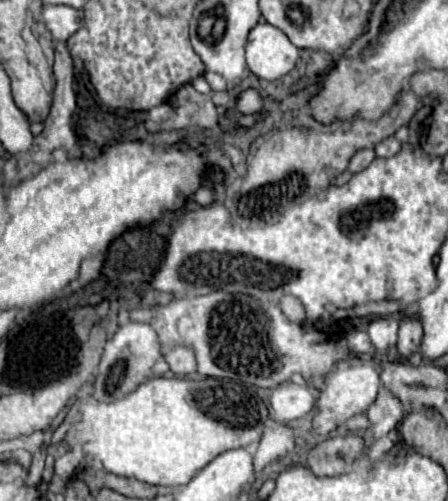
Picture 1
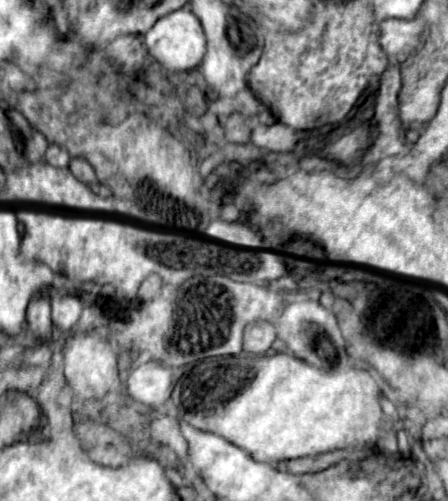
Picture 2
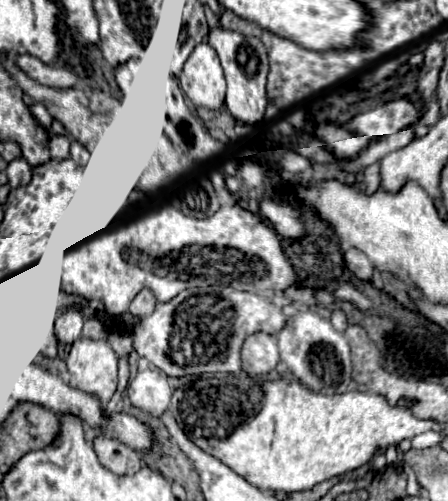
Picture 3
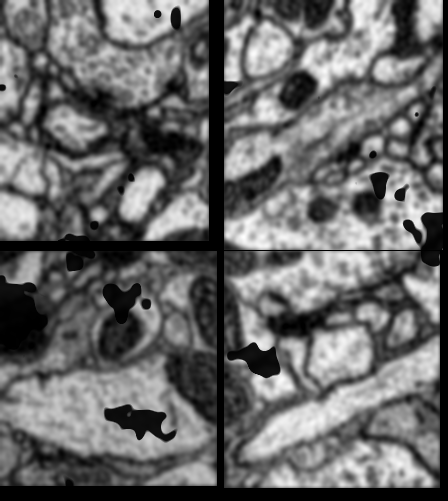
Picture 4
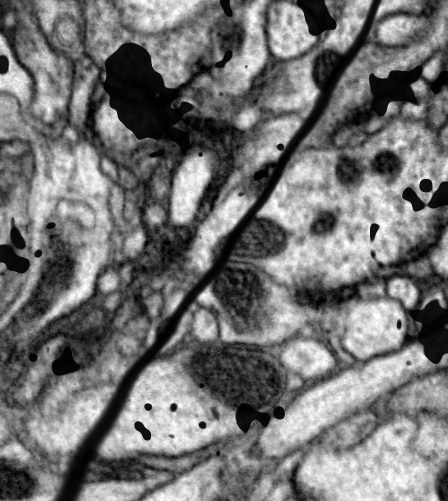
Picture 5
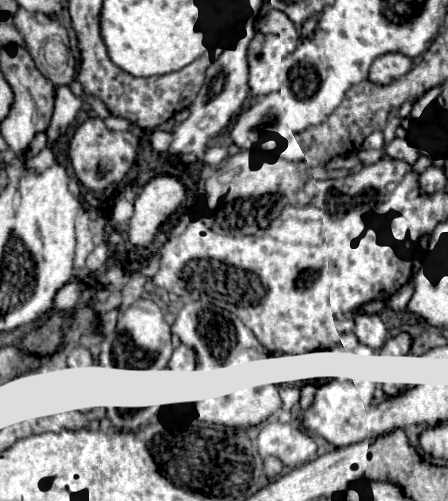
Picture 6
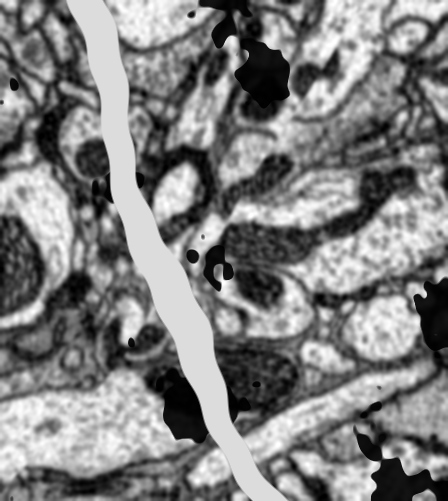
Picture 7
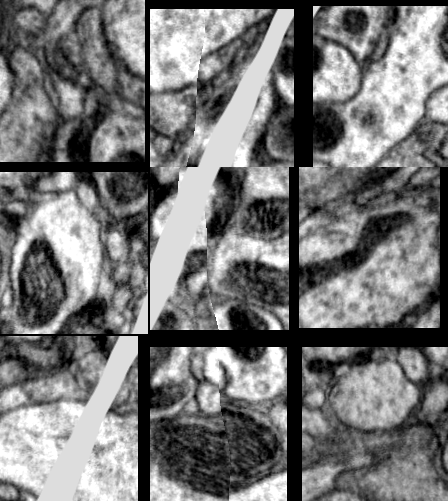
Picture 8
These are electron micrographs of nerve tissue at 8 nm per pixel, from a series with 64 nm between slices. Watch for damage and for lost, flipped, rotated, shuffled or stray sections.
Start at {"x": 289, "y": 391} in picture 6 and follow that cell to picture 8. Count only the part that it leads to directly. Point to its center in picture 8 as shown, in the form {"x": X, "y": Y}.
{"x": 313, "y": 380}

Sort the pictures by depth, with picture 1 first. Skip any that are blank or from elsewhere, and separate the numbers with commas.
1, 2, 3, 4, 5, 6, 7, 8

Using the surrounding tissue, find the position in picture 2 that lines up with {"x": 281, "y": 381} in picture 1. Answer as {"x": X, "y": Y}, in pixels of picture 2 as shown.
{"x": 158, "y": 361}

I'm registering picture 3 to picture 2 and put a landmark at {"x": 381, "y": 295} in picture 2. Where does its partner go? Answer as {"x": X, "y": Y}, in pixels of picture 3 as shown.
{"x": 397, "y": 330}

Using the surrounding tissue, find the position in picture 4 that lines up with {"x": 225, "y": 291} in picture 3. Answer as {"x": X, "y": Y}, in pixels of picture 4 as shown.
{"x": 200, "y": 275}

